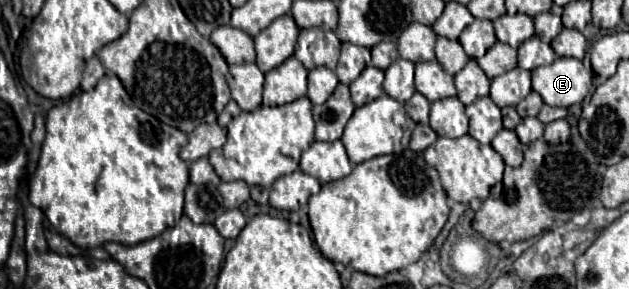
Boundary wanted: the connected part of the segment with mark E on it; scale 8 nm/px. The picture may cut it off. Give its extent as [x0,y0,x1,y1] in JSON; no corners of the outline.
[533,58,593,108]

